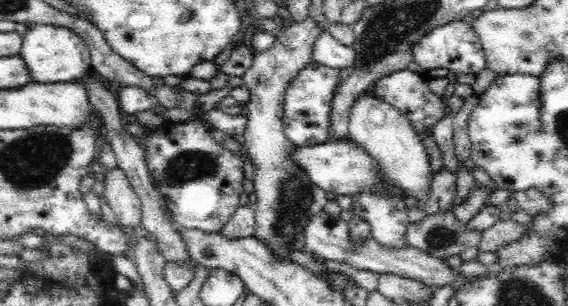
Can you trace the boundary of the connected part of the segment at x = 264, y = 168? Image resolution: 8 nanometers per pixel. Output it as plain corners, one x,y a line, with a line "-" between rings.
310,18
299,24
292,23
289,28
280,31
268,49
254,54
252,65
242,78
250,94
244,114
247,118
244,144
247,145
249,160
255,168
253,183
257,193
257,208
254,212
254,237
280,260
291,261
289,252
300,251
305,247
303,228
311,216
323,211
328,201
327,192
315,187
309,177
288,158
293,143
286,137
282,123
284,96
290,80
313,61
311,49
323,29
322,26
317,28
310,22

